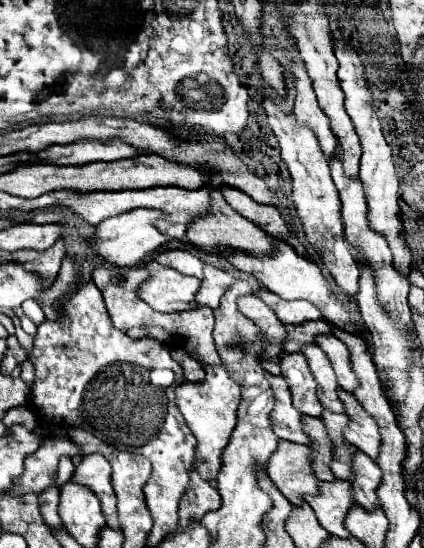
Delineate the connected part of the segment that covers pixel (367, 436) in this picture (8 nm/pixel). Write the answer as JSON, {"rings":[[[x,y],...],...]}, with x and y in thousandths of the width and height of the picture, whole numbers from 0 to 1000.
{"rings":[[[804,706],[795,710],[795,717],[800,717],[800,724],[814,739],[814,754],[823,761],[823,783],[814,786],[814,801],[828,812],[861,823],[875,838],[884,838],[889,823],[894,823],[894,805],[899,805],[884,765],[847,739],[847,732],[828,717],[814,717],[814,710],[804,710]]]}

